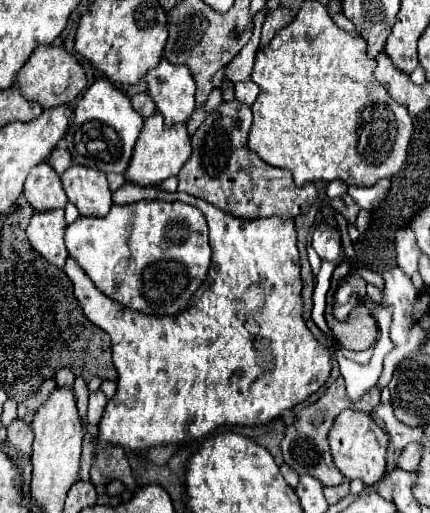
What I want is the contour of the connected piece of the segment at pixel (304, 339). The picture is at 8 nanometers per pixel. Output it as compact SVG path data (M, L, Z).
M125 182L117 192L113 192L113 202L115 204L133 204L139 200L165 200L165 202L185 202L191 204L195 208L199 208L205 218L207 218L207 226L209 226L209 244L211 244L211 268L203 280L203 284L199 286L199 290L193 294L191 306L187 310L183 310L179 316L171 316L171 318L155 318L149 314L139 314L137 310L131 310L111 298L107 298L103 292L97 290L97 286L91 282L91 278L85 276L83 268L69 256L67 264L65 264L65 272L71 278L73 286L75 286L75 296L79 298L85 316L95 322L95 326L103 328L109 336L111 336L111 346L113 346L113 364L119 372L117 378L117 392L115 396L107 402L103 418L99 422L99 438L103 442L111 442L111 444L119 444L125 446L133 452L139 450L147 450L153 446L161 446L161 444L185 444L189 440L197 440L205 434L209 434L211 430L219 428L219 426L261 426L261 424L269 424L273 418L277 418L281 412L293 408L295 404L303 402L307 396L311 396L313 392L317 392L323 382L329 378L331 372L331 352L321 346L315 336L311 334L311 330L305 326L303 322L303 298L301 298L301 290L303 290L303 282L301 282L301 264L299 264L299 250L297 250L297 232L295 232L295 222L291 218L255 218L255 220L245 220L245 218L235 218L223 210L219 210L217 206L195 198L191 194L183 194L183 192L165 192L157 186L135 186L131 182Z

